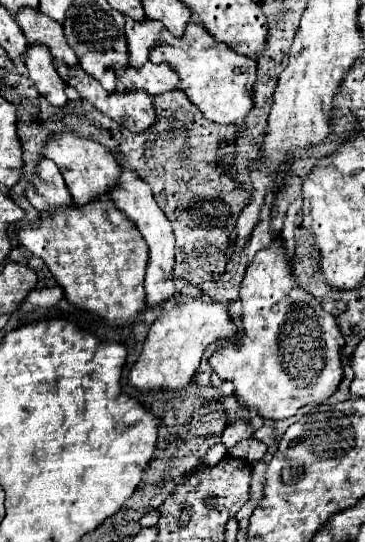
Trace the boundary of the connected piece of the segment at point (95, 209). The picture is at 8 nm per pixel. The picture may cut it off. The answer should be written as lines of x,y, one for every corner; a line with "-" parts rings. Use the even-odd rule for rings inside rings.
101,199
83,209
69,207
43,215
37,225
19,229
19,241
49,267
63,289
63,298
67,297
73,307
95,313
109,325
133,321
147,307
143,281
149,249
141,233
119,213
113,201

